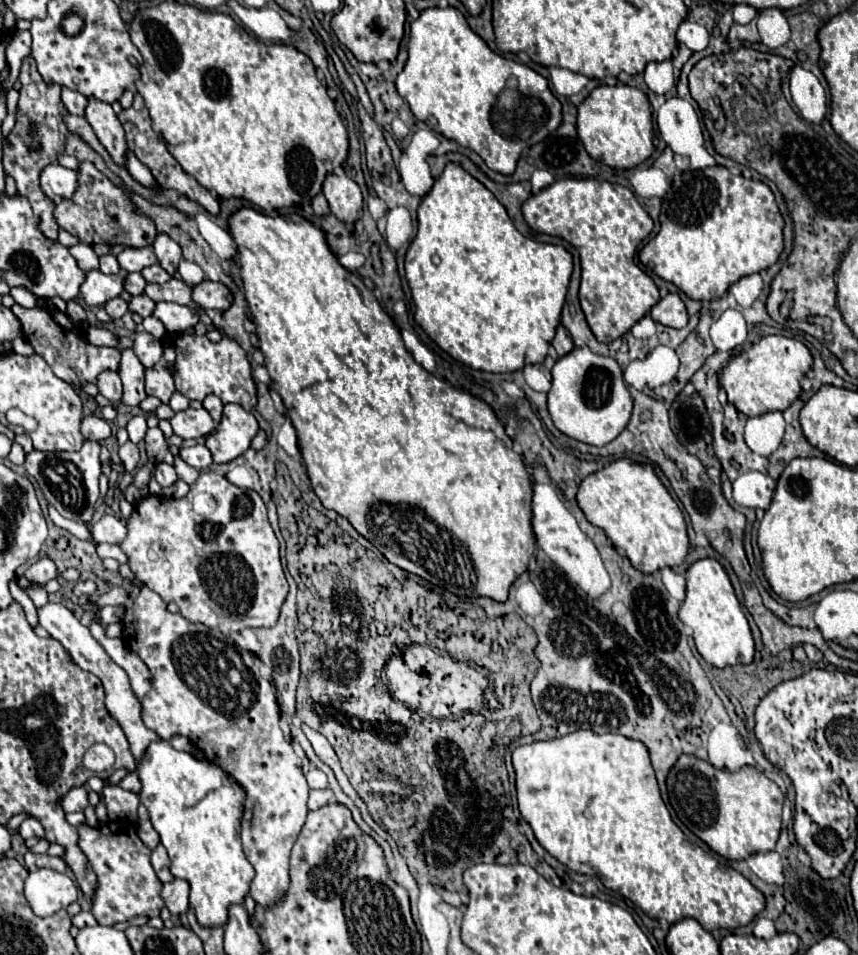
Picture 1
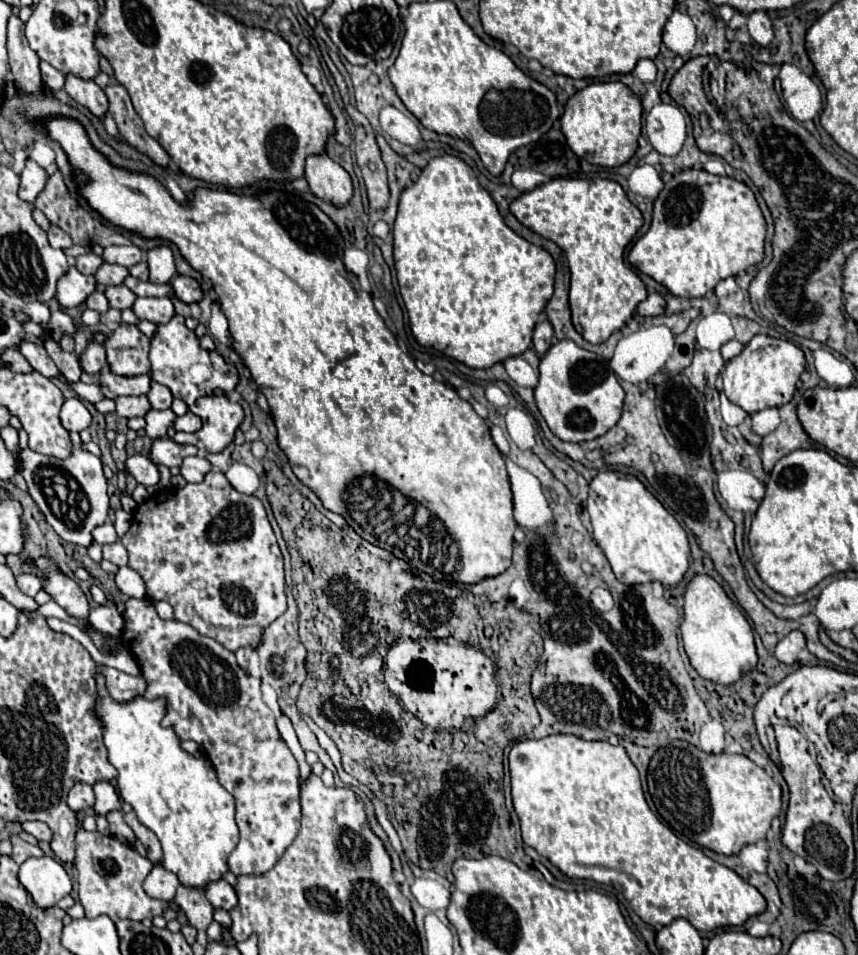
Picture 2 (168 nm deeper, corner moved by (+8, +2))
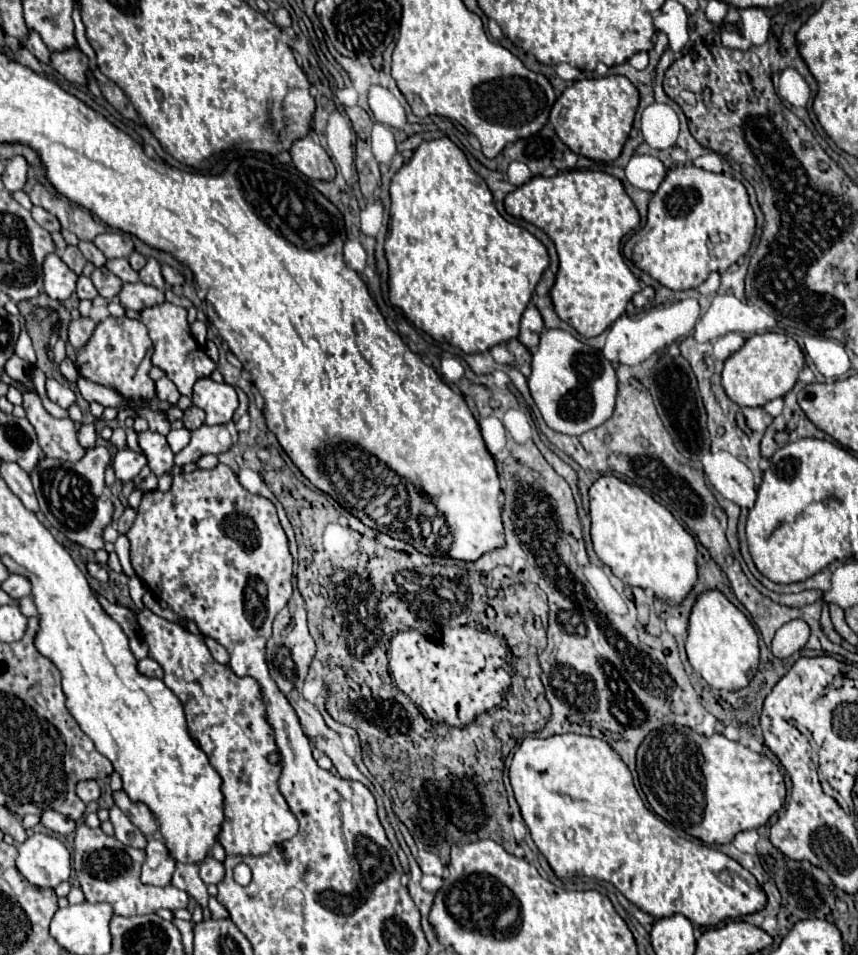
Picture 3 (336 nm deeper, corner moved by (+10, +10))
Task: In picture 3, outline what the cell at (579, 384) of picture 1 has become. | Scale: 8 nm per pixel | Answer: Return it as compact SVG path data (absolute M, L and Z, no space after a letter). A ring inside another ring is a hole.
M544 329L538 351L532 355L528 387L546 425L566 435L582 435L602 425L614 411L618 379L602 351L578 341L562 329Z

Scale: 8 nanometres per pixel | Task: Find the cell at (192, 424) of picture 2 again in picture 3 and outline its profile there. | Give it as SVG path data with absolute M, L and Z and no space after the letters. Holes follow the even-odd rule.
M192 405L190 409L186 409L186 411L184 411L184 417L182 417L186 429L190 429L190 431L198 429L200 425L204 425L204 419L206 419L206 413L204 413L202 409L194 407L194 405Z

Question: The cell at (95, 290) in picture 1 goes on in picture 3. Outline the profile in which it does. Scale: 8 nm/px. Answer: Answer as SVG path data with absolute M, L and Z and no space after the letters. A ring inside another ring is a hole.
M56 253L46 255L42 269L44 269L44 291L50 299L64 301L74 293L78 275L70 271Z

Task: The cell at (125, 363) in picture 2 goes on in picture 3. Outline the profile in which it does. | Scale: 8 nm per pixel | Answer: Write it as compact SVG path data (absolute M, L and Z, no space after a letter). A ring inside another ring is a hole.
M108 317L102 323L98 323L88 343L78 351L76 369L82 377L88 377L98 385L112 387L132 401L152 401L156 399L156 389L154 389L154 381L148 375L150 369L146 369L146 373L142 375L136 375L134 371L138 369L138 365L142 363L142 357L148 353L150 347L152 347L152 341L148 337L148 329L144 323L128 317L120 317L120 319ZM126 385L130 385L130 389L126 389Z

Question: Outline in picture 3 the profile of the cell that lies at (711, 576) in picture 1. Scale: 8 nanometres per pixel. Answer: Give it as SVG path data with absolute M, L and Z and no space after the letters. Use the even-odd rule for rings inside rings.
M708 591L698 597L692 609L686 653L694 671L700 673L710 687L718 691L738 691L744 689L758 671L758 633L754 631L748 617L720 591Z

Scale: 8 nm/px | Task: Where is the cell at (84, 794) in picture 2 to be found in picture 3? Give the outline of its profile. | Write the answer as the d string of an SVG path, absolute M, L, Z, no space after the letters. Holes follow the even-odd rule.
M82 781L82 783L78 783L76 793L78 793L78 797L80 797L84 803L90 803L90 801L98 801L98 797L100 797L100 787L98 787L96 781Z

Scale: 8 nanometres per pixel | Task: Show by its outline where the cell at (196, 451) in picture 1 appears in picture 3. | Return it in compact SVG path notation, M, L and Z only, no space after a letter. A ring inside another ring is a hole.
M142 431L138 433L138 445L142 447L148 465L156 477L162 477L164 473L170 473L174 467L174 453L166 443L166 437L154 431Z

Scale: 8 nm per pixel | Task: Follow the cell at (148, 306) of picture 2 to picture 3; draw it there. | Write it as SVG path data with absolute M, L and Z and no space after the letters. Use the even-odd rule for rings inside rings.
M124 283L118 299L124 309L142 311L146 307L160 305L164 301L164 293L152 285L144 285L144 283Z

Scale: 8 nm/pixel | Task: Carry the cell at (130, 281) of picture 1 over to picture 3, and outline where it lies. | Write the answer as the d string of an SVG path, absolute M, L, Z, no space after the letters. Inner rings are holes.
M78 241L78 249L80 249L82 255L84 255L88 261L92 261L96 267L104 267L106 257L104 257L104 253L102 253L94 243L90 243L90 241Z

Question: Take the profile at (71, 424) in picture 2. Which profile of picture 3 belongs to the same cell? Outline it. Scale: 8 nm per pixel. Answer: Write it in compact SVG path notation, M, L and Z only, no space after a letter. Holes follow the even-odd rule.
M46 379L46 393L50 397L50 401L58 403L60 407L70 407L72 403L76 403L76 395L70 387L60 385L56 379Z

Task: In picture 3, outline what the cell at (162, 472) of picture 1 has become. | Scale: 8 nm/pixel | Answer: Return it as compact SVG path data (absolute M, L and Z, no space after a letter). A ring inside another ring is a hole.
M128 447L126 449L120 449L114 459L112 459L112 469L114 469L114 475L118 481L126 483L126 481L134 481L134 477L142 471L142 467L146 465L146 457L144 455L138 455L134 451L130 451Z

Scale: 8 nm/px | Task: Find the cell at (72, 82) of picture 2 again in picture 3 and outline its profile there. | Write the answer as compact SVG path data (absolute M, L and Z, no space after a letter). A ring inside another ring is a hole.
M64 49L64 51L58 51L50 55L50 65L60 73L64 75L68 81L74 81L74 83L86 83L86 69L90 69L90 61L88 57L78 49Z

